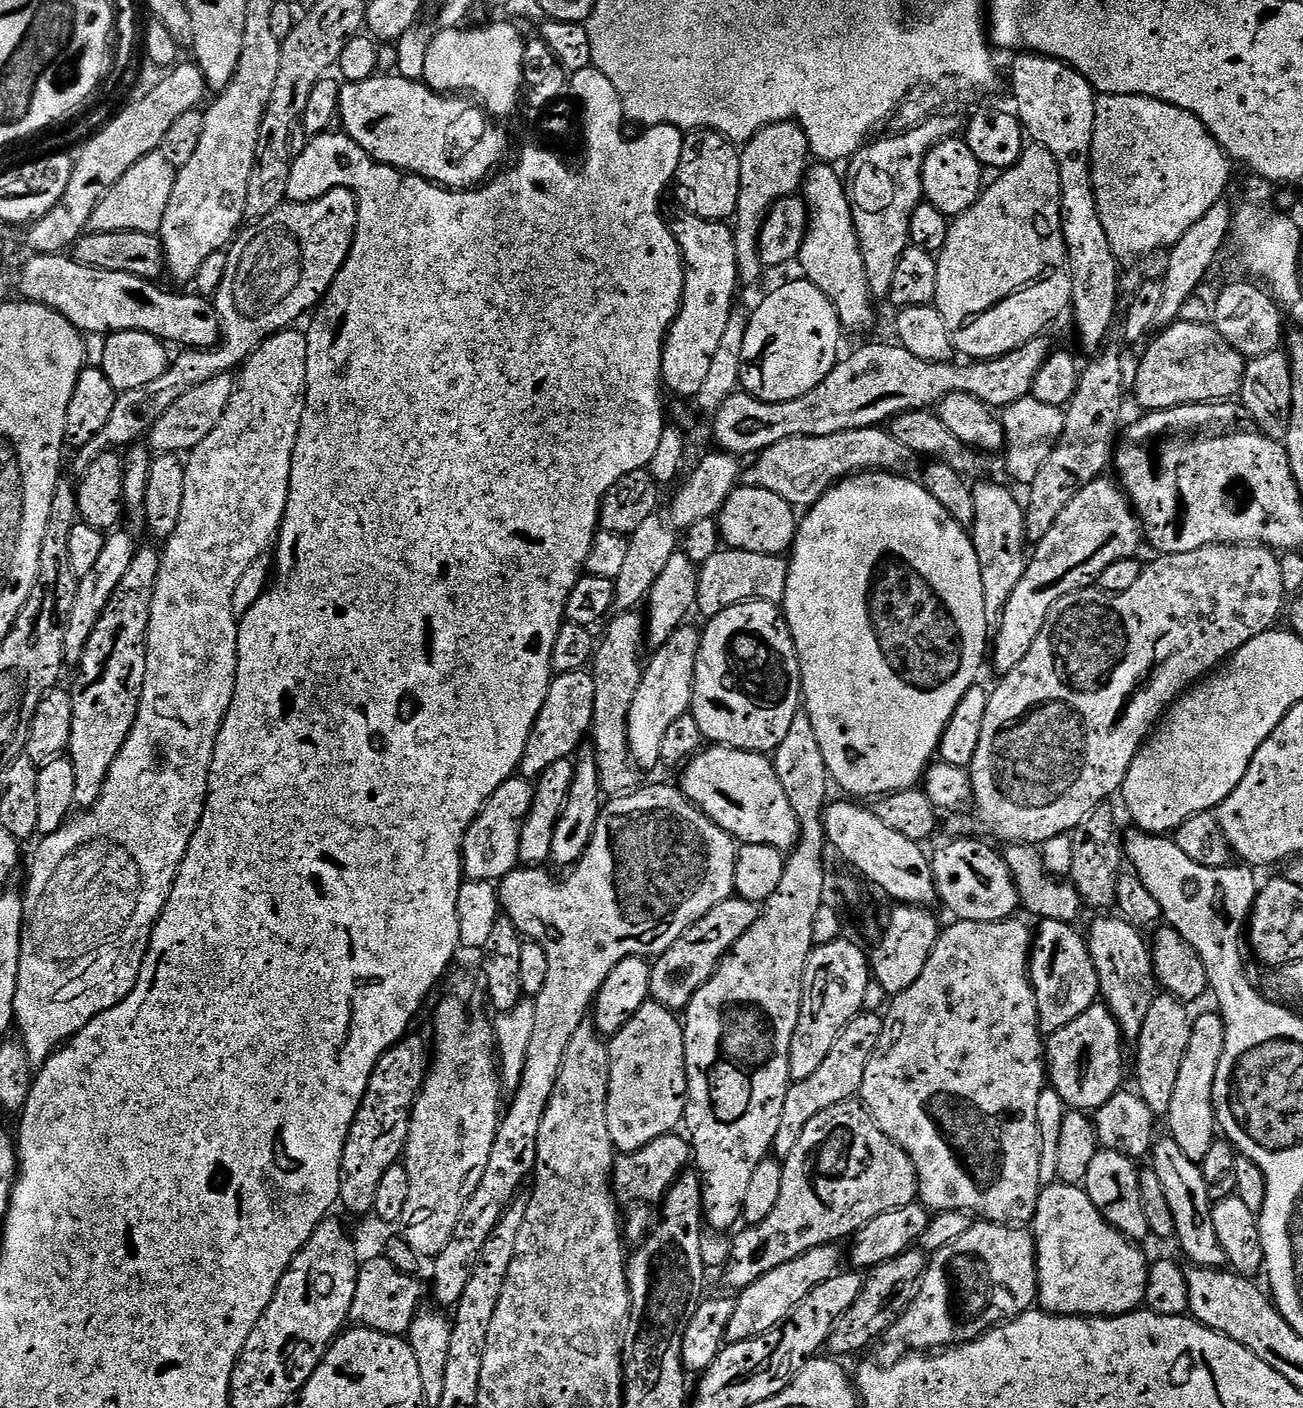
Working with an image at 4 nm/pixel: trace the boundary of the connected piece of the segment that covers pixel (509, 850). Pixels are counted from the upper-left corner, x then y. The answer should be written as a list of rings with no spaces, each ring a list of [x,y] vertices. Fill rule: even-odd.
[[[512,776],[491,796],[474,824],[468,828],[460,849],[460,866],[469,881],[495,885],[508,874],[513,874],[521,863],[517,844],[520,823],[528,816],[534,803],[531,783],[520,776]],[[518,777],[518,778],[516,778]],[[530,784],[530,786],[529,786]]]

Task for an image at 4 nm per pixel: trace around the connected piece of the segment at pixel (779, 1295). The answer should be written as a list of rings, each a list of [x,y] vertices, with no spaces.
[[[826,1245],[816,1247],[778,1268],[774,1268],[750,1287],[739,1293],[735,1299],[733,1314],[728,1321],[725,1341],[732,1346],[759,1339],[769,1335],[787,1315],[797,1309],[814,1290],[831,1279],[837,1271],[837,1247]]]

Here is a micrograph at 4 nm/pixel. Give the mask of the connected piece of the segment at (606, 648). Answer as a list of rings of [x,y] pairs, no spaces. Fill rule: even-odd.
[[[636,612],[619,613],[607,626],[601,640],[590,675],[592,678],[592,722],[590,738],[594,747],[598,778],[601,791],[608,796],[621,795],[631,791],[636,785],[637,771],[630,761],[627,744],[626,716],[634,690],[641,678],[642,666],[638,664],[636,652],[644,634],[644,620]]]

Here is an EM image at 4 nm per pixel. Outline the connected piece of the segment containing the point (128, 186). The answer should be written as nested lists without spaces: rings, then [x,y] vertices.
[[[161,151],[129,165],[93,210],[87,225],[89,231],[94,234],[157,233],[172,194],[176,175],[177,169],[163,158]]]

